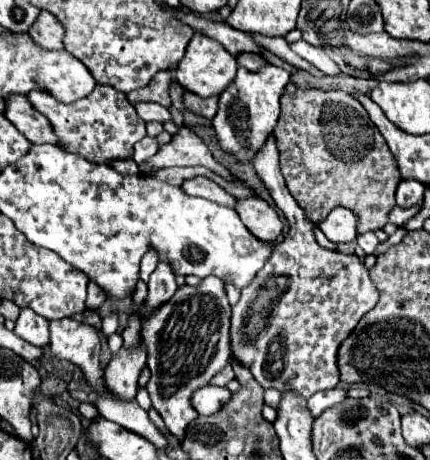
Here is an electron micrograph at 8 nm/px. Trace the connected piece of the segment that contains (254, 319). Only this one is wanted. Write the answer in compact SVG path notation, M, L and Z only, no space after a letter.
M266 137L266 145L258 149L254 155L254 167L258 177L268 187L272 199L276 201L276 207L284 211L290 233L282 243L278 243L264 265L262 271L258 271L256 279L242 291L240 301L232 307L232 357L238 359L242 365L246 365L256 381L264 389L294 389L302 397L310 397L316 391L334 389L340 381L340 373L336 367L336 351L340 343L350 335L350 331L356 327L356 323L362 319L364 313L368 313L374 307L374 301L378 301L378 291L372 285L368 277L368 269L364 267L362 259L356 255L344 255L336 251L328 251L320 247L312 233L312 223L308 221L306 213L298 207L290 191L286 189L284 177L280 173L280 153L276 149L276 137Z

